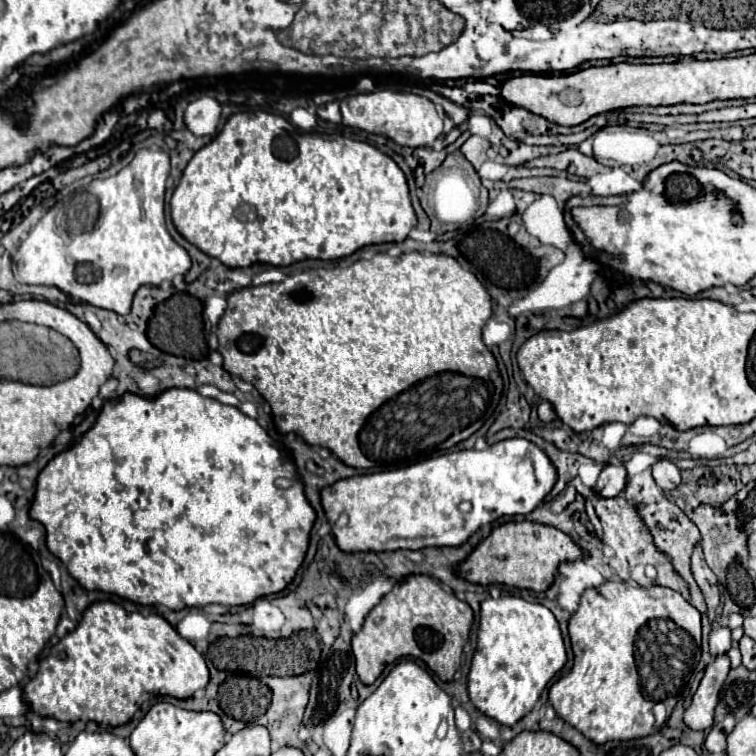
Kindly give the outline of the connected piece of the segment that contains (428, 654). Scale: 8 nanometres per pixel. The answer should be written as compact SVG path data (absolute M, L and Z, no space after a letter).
M408 576L406 580L394 584L392 592L388 592L380 600L380 604L368 612L362 630L352 636L352 654L356 658L356 674L362 680L362 684L372 684L388 664L396 662L402 656L414 656L414 658L420 658L422 662L426 662L428 668L442 682L450 682L454 672L460 666L462 650L464 650L464 644L470 634L470 624L472 624L472 610L466 602L462 602L454 594L446 592L430 576Z

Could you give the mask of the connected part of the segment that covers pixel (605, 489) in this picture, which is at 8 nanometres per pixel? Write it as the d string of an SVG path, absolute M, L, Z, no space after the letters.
M606 464L594 486L594 494L602 498L614 498L626 488L626 468L624 464Z

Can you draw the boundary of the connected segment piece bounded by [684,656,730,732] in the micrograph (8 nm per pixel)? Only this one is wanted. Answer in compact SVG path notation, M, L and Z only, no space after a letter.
M720 656L712 664L708 664L702 682L692 696L688 710L684 712L684 724L688 728L702 730L702 732L712 728L714 708L718 704L718 694L728 676L728 670L730 670L728 656Z

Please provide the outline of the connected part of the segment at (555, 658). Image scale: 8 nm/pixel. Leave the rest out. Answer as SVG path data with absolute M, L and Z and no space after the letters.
M504 596L498 600L488 598L482 602L478 646L476 646L472 666L470 666L470 676L468 676L470 700L488 718L496 720L498 724L512 726L534 708L546 684L564 668L566 662L568 662L568 654L566 654L558 620L546 606L536 602L526 602L524 598L518 598L518 596Z

